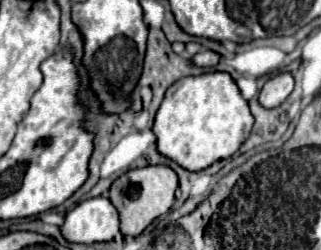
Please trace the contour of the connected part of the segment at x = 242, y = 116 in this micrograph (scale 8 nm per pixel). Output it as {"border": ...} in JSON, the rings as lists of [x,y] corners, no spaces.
{"border":[[[212,71],[176,81],[166,91],[152,131],[156,135],[158,153],[176,161],[186,171],[200,171],[216,161],[232,157],[250,137],[252,125],[254,117],[232,77],[228,73]]]}

